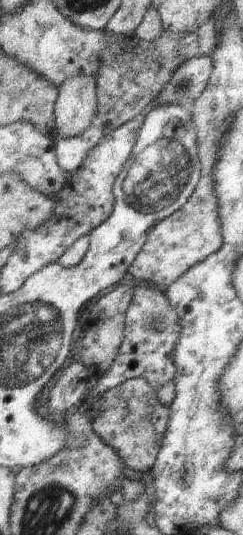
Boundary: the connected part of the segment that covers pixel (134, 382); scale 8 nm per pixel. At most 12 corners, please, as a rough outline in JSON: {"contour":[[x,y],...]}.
{"contour":[[131,378],[80,407],[127,467],[153,469],[171,408]]}

